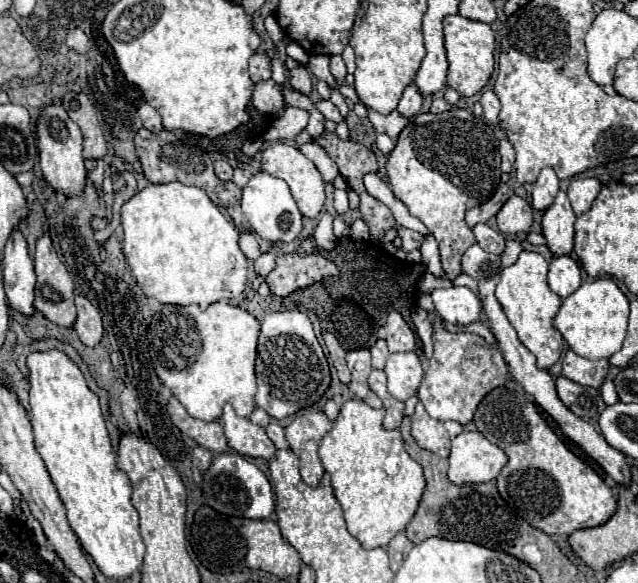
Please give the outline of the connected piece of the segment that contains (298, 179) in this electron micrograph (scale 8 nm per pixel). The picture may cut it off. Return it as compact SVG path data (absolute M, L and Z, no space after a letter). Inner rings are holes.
M281 141L279 143L271 143L263 151L261 163L263 163L263 171L267 171L273 177L283 179L291 187L291 193L293 193L293 197L297 201L297 207L299 207L299 211L305 217L315 219L321 213L323 203L325 203L325 183L323 183L323 177L317 171L317 167L313 165L313 161L309 161L297 147L287 145L287 143L281 143Z

